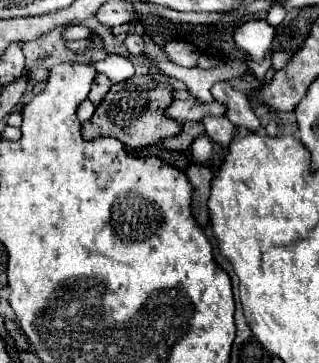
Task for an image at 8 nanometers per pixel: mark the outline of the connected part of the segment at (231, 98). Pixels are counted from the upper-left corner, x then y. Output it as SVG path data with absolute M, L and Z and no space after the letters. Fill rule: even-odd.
M216 82L212 86L212 96L216 102L226 106L226 118L234 126L244 128L244 130L252 130L252 132L260 130L260 120L252 112L248 98L242 92L238 92L236 88L232 88L230 82Z

